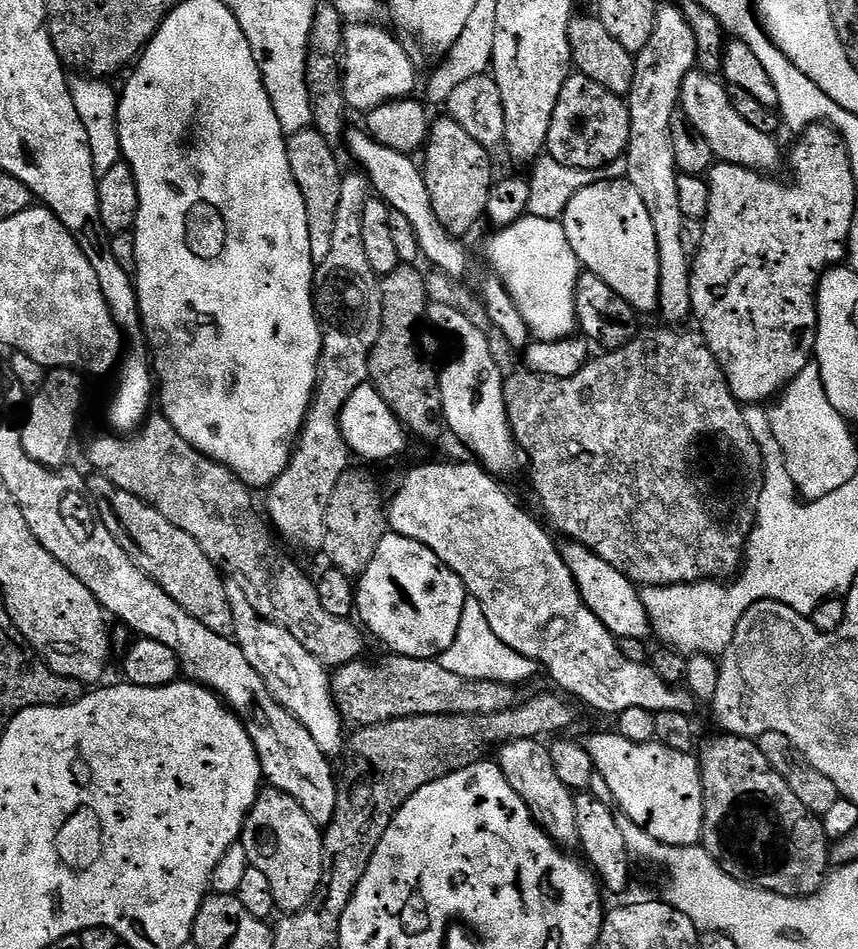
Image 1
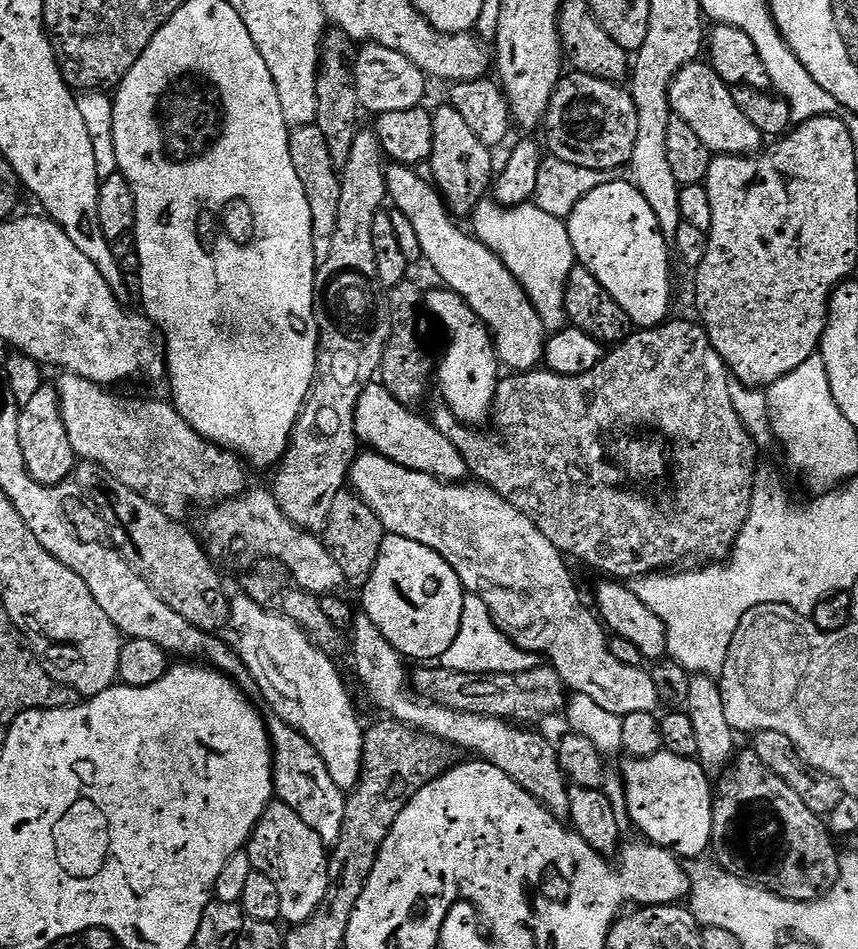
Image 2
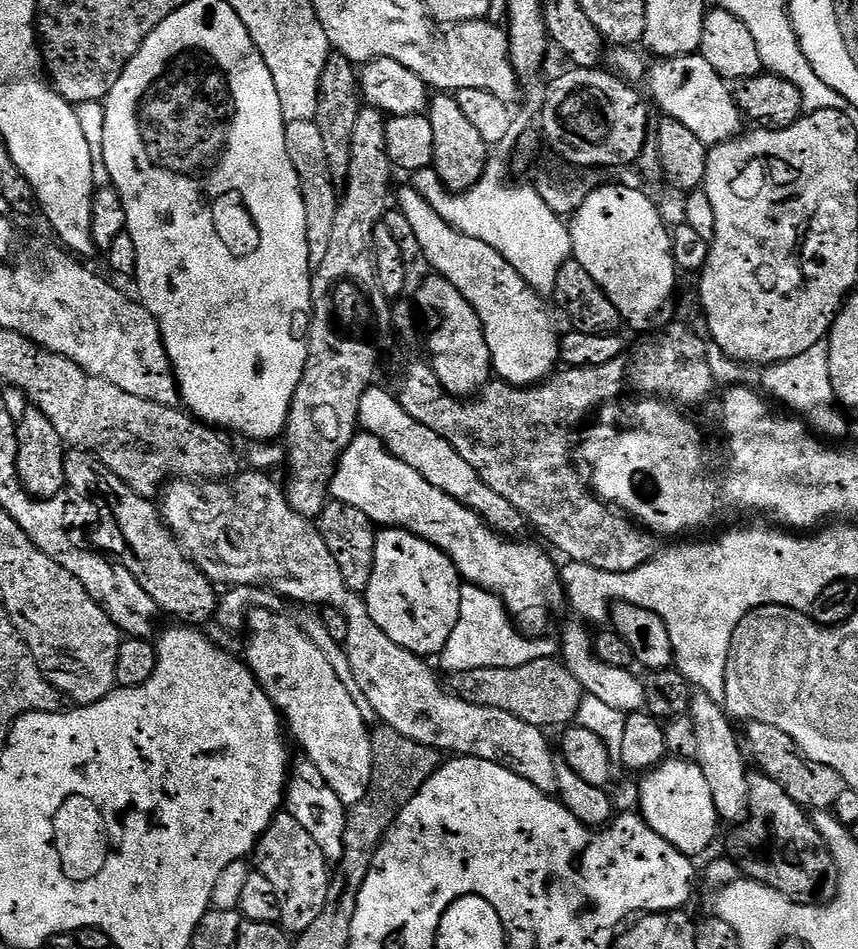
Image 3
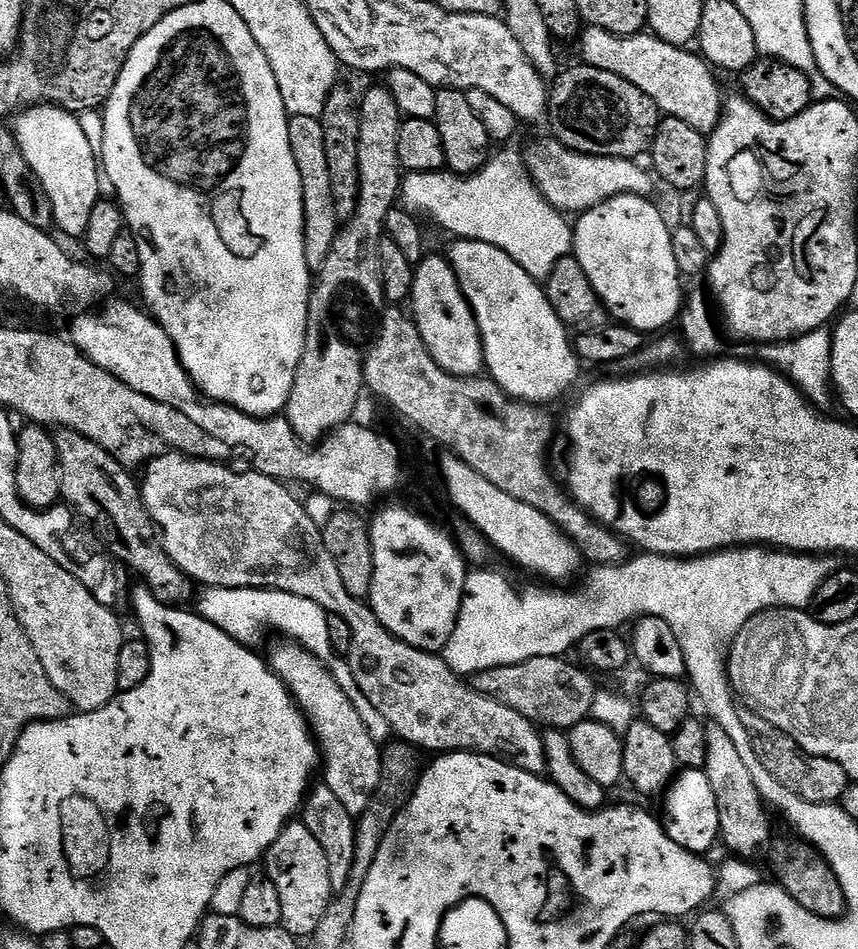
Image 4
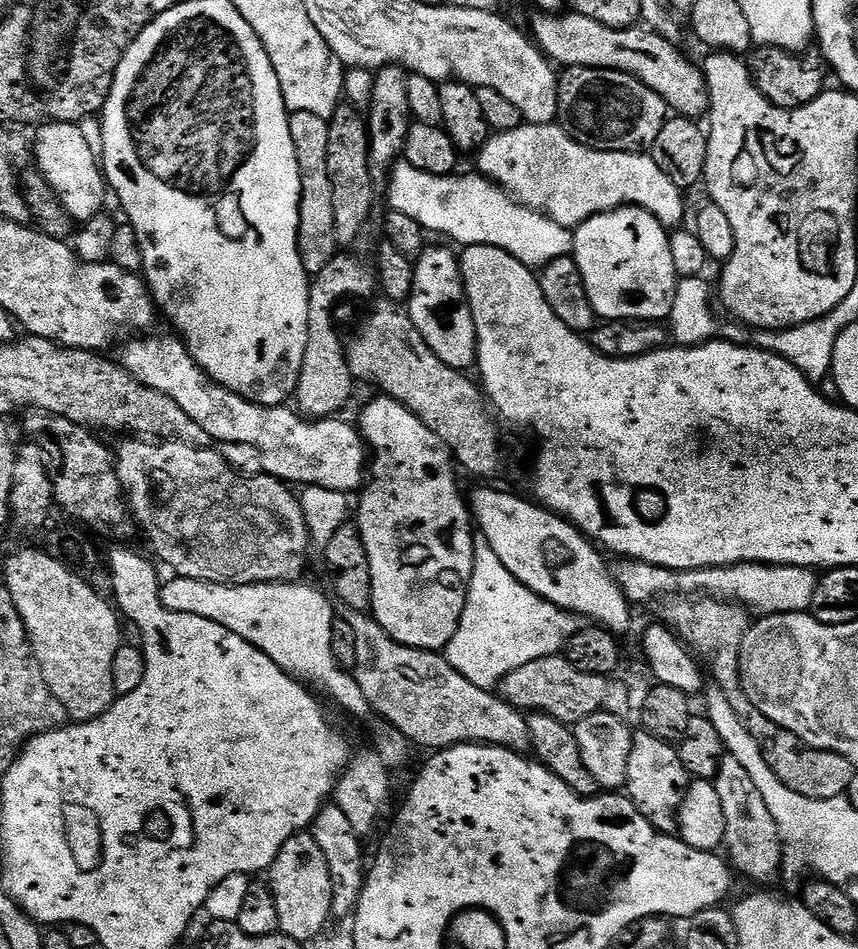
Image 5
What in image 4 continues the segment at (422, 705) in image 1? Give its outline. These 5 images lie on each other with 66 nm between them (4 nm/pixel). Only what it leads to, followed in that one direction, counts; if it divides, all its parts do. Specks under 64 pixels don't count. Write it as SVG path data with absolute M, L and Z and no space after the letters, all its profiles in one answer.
M563 656L530 658L514 666L498 666L494 670L477 672L471 677L470 686L494 702L502 702L502 706L518 710L522 718L541 729L567 730L591 717L598 691L598 684L591 680L593 677L579 663L567 664L568 662Z

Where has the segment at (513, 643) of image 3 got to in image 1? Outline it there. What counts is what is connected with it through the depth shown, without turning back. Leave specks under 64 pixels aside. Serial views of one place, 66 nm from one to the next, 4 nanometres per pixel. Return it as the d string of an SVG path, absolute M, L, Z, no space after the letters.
M472 597L465 599L462 622L459 623L458 634L455 636L454 642L451 643L450 650L442 653L438 659L442 666L446 666L446 670L462 675L464 678L474 681L496 681L513 686L519 685L518 682L530 679L540 670L536 661L511 650L494 634L482 612L481 604Z

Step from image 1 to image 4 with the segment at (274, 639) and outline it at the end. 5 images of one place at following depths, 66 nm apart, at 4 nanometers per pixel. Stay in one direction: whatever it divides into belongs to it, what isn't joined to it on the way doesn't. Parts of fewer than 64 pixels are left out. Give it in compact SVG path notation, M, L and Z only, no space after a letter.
M291 642L280 643L284 644L278 645L272 653L267 653L270 669L286 685L296 707L303 712L308 727L312 729L322 757L323 783L334 790L338 802L342 802L342 806L346 806L354 818L359 818L368 811L380 785L381 745L370 738L358 710L350 706L350 698L346 698L346 694L334 682L325 661Z

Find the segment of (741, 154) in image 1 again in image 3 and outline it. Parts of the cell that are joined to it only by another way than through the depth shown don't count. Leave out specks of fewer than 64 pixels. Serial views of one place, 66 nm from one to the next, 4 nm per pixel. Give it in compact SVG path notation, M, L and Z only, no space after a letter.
M693 54L660 58L654 63L648 74L648 86L655 102L669 119L689 127L709 148L741 135L744 119L740 108L732 96L731 87L710 62L699 54Z

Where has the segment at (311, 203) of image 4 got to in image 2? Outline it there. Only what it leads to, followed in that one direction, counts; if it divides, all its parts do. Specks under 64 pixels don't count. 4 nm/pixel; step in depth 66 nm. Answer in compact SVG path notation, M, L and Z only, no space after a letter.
M315 124L291 129L288 141L290 162L294 162L294 170L298 170L298 182L302 182L302 190L306 190L306 202L310 202L314 254L317 261L322 262L330 254L330 242L334 242L334 229L338 226L338 201L342 199L340 172L330 158L330 150L326 146L326 138L322 138L322 130L318 130Z

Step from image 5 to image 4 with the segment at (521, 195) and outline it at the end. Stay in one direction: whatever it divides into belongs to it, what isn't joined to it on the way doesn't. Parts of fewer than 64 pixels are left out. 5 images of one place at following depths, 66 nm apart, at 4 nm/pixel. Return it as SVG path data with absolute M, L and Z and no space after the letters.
M555 138L547 139L541 144L534 145L532 149L527 149L526 163L532 181L536 183L536 187L540 189L544 199L557 212L583 214L615 196L651 197L653 195L652 191L655 190L657 181L647 167L645 167L646 169L639 168L636 160L587 156L558 143Z

